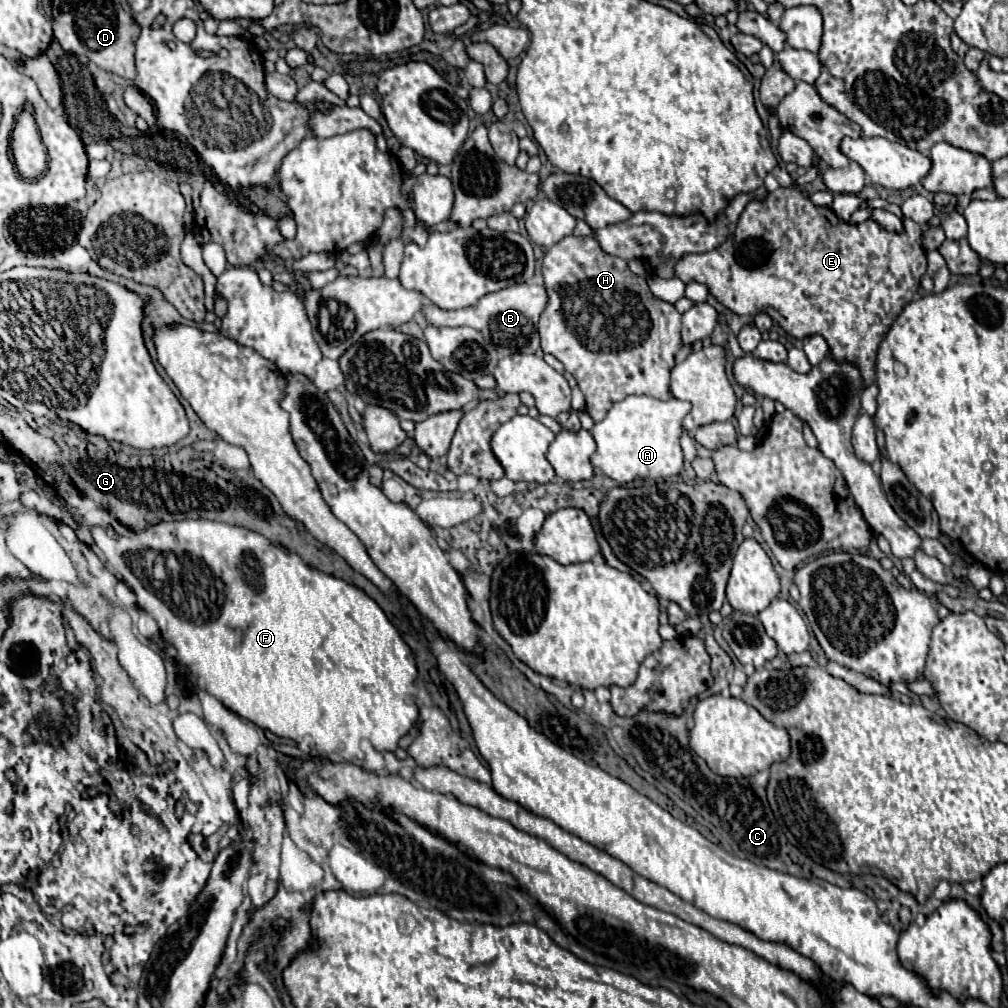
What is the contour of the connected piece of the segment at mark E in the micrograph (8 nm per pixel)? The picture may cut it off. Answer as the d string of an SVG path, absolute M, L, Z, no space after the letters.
M778 188L776 192L770 192L764 200L752 200L748 202L748 206L744 208L744 212L740 214L738 218L738 224L736 224L736 230L734 234L724 242L720 244L718 248L710 250L710 252L704 252L704 254L688 254L684 256L678 264L676 264L676 276L682 280L682 282L690 282L690 280L696 280L696 282L702 282L710 288L710 294L722 302L728 310L732 310L734 314L758 314L758 312L764 312L768 314L774 322L778 322L782 326L782 330L794 338L810 338L810 336L822 336L826 342L828 342L828 356L834 360L834 362L846 362L846 364L852 364L860 370L860 376L862 376L862 388L868 388L872 386L874 382L874 364L876 364L876 350L878 350L878 344L882 342L886 330L892 326L894 318L898 316L898 310L902 310L902 306L906 306L906 302L912 302L916 298L916 292L920 288L920 278L922 274L926 274L926 268L928 268L928 260L926 260L926 252L922 248L922 232L927 230L930 225L940 225L940 217L934 216L924 226L916 224L913 220L906 220L904 222L904 232L902 234L894 234L894 232L888 232L884 230L878 222L874 222L872 218L868 218L866 222L862 224L848 224L844 220L840 220L832 208L818 208L814 206L808 198L802 196L802 192L798 188Z

